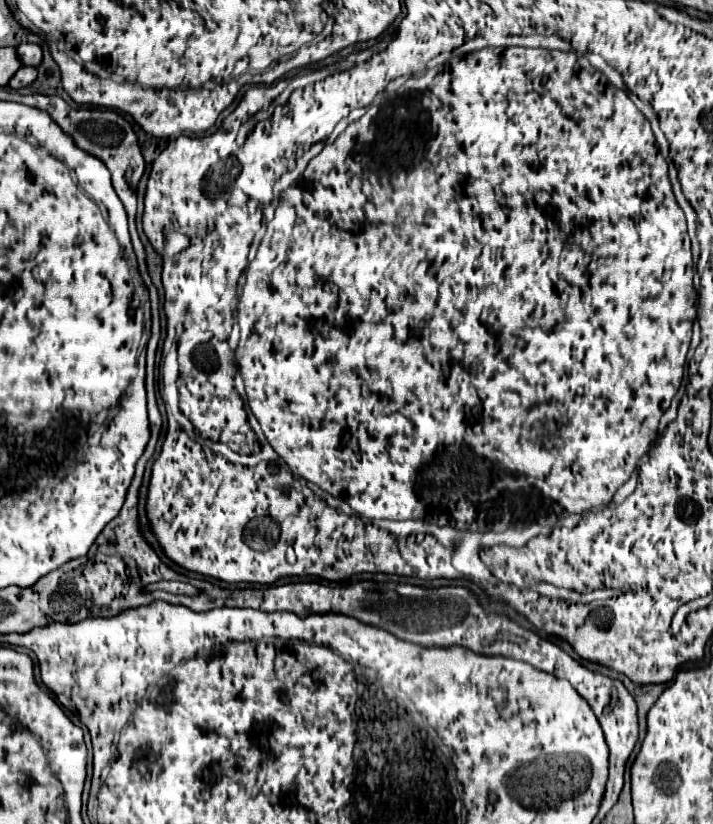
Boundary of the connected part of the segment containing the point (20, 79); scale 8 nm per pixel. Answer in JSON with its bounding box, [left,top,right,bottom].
[9,66,37,90]

